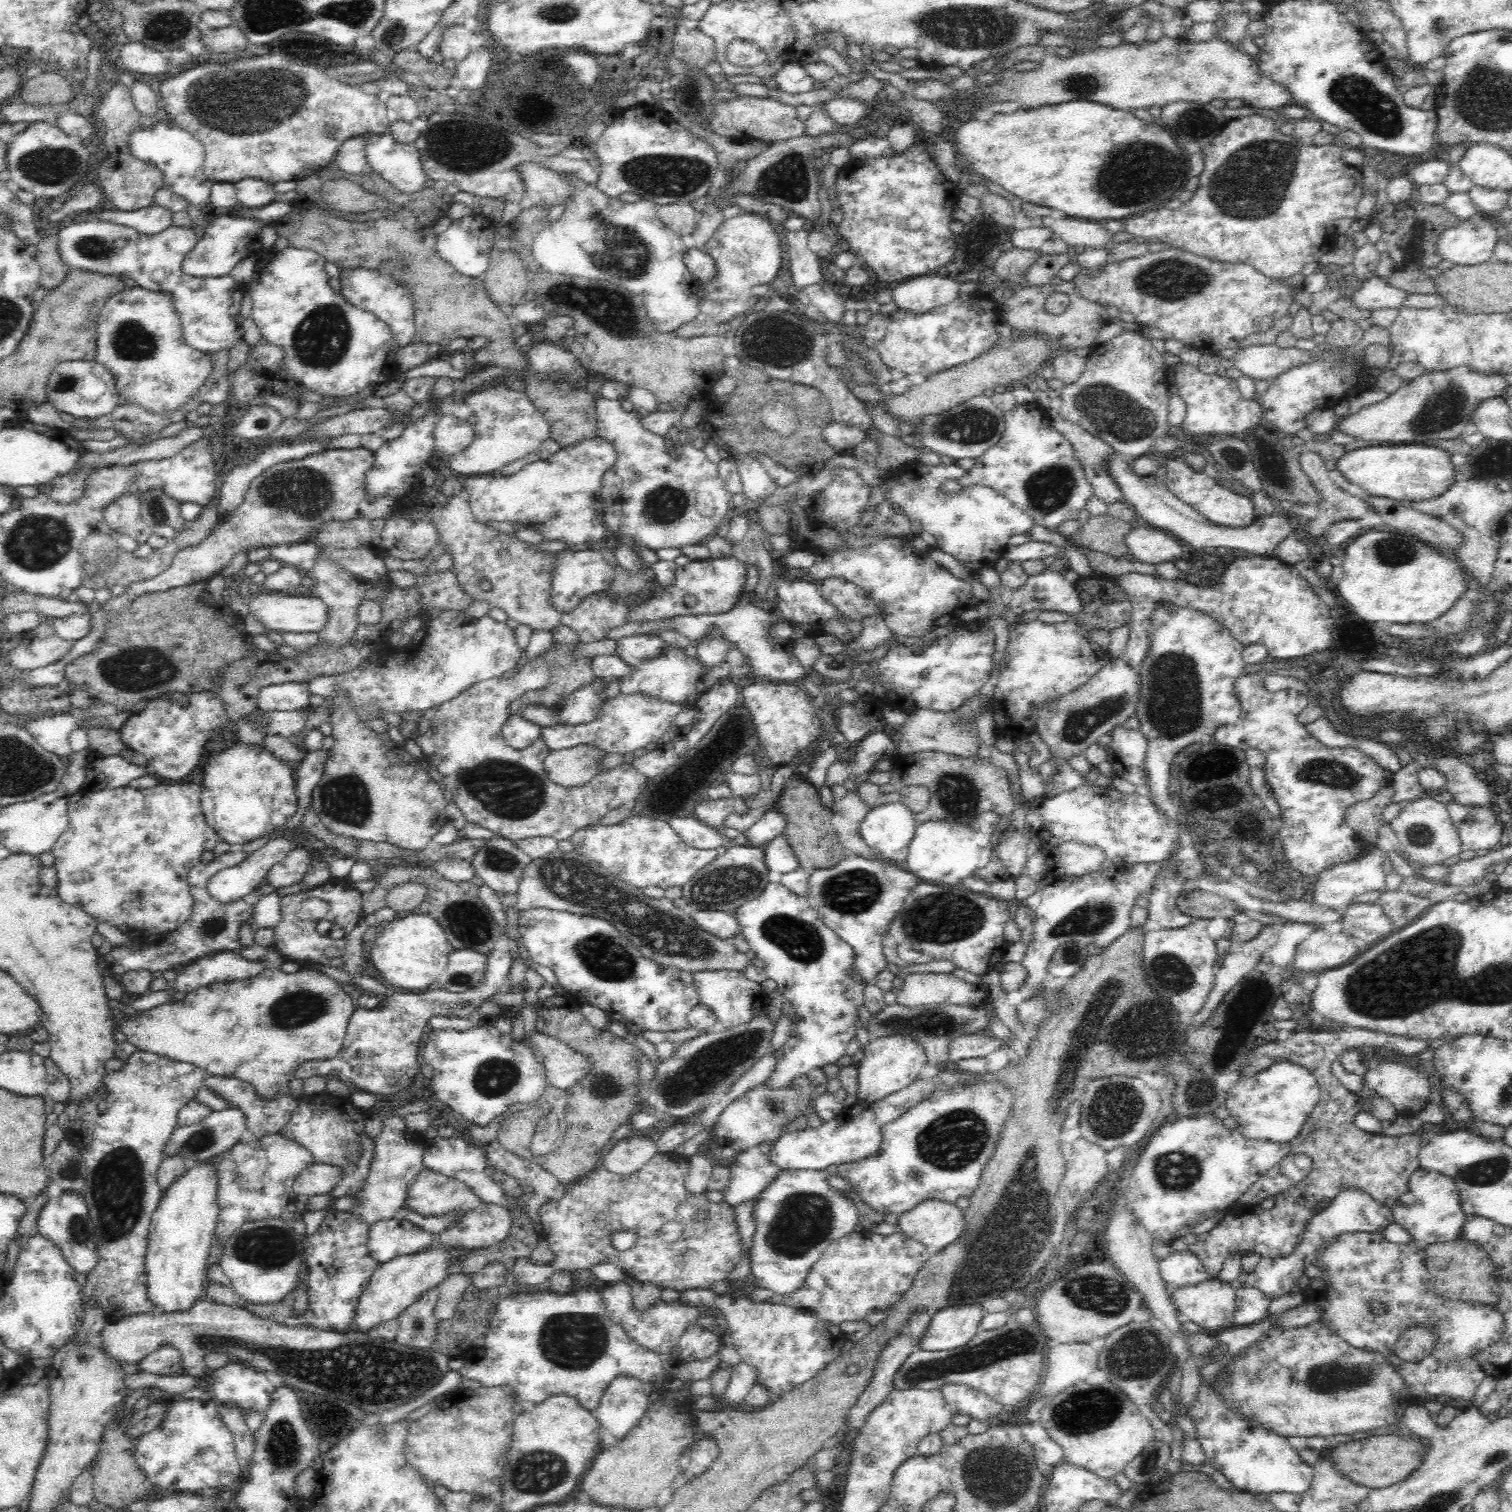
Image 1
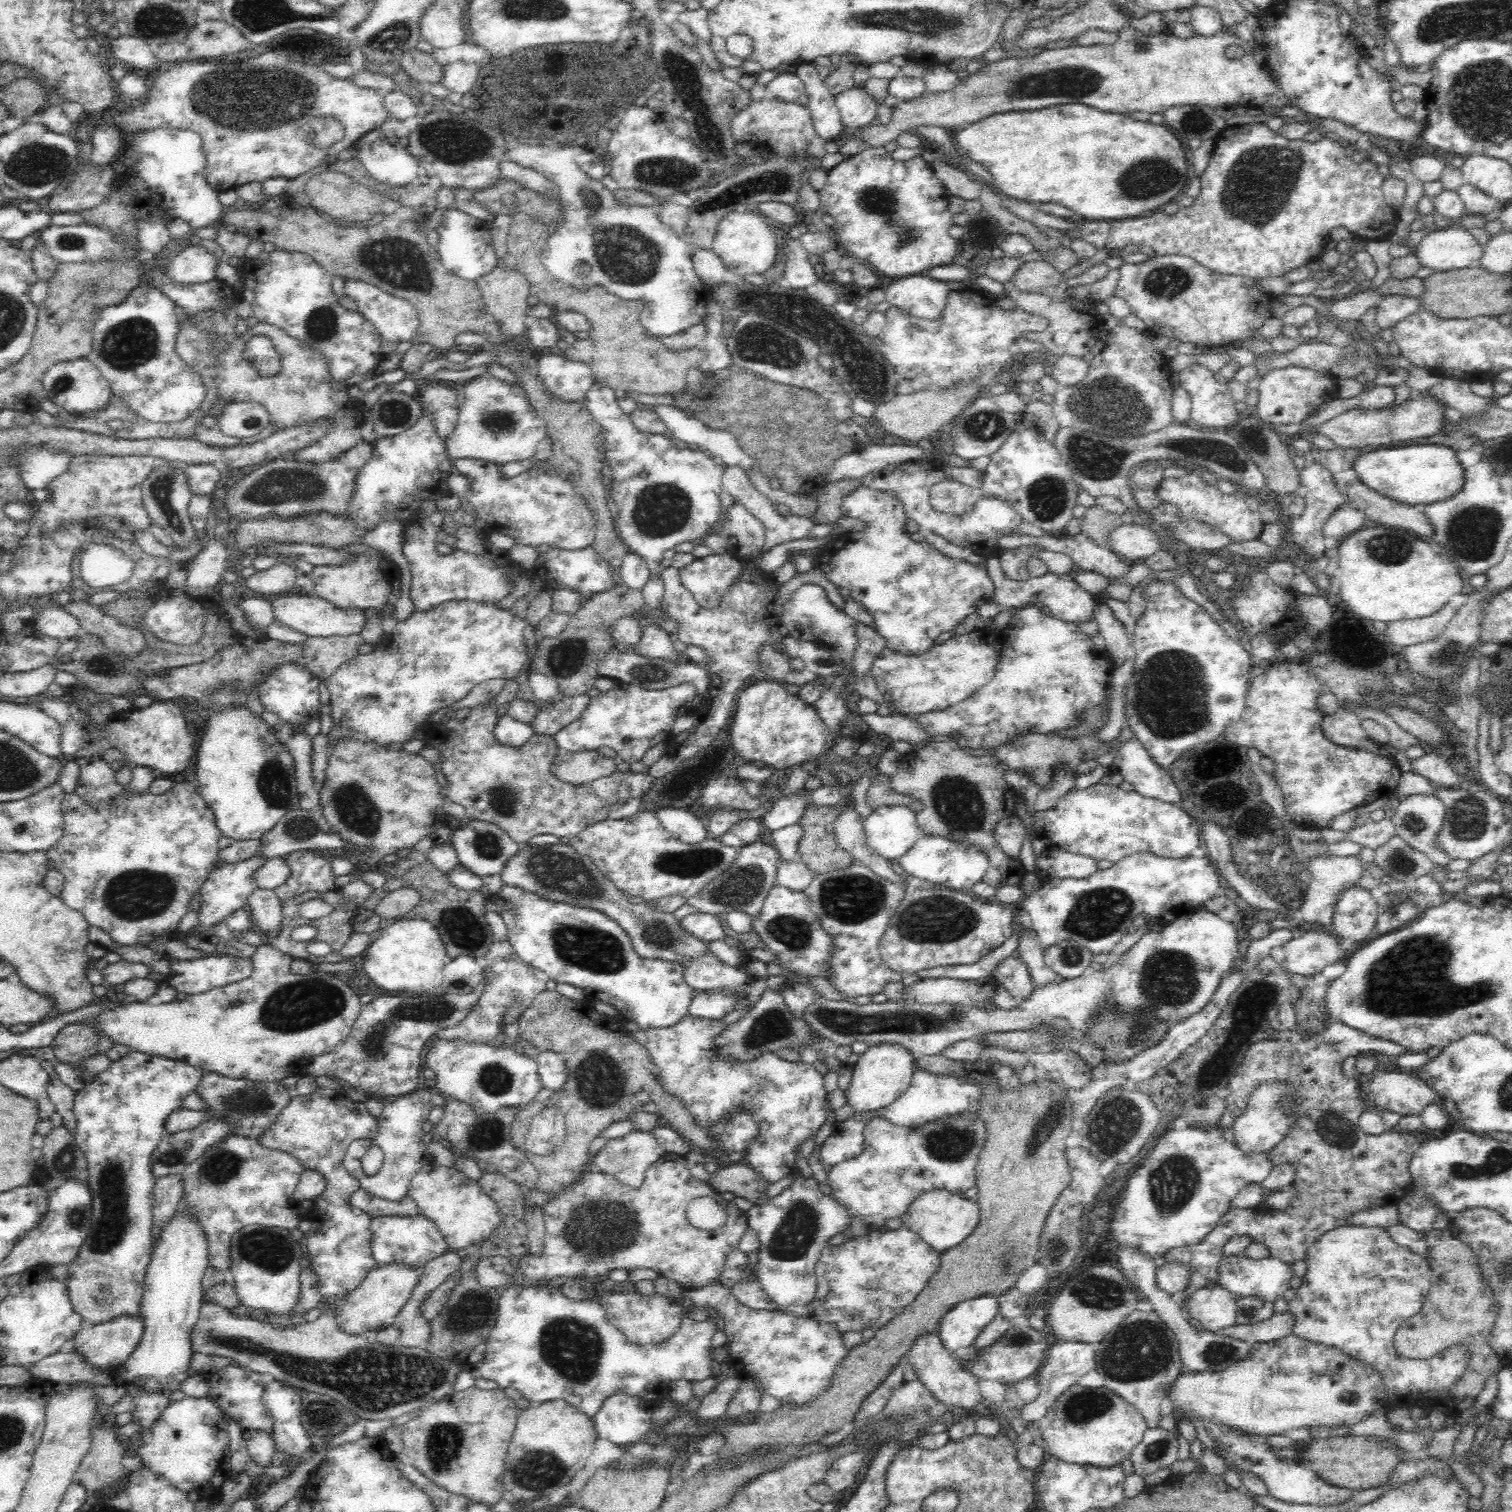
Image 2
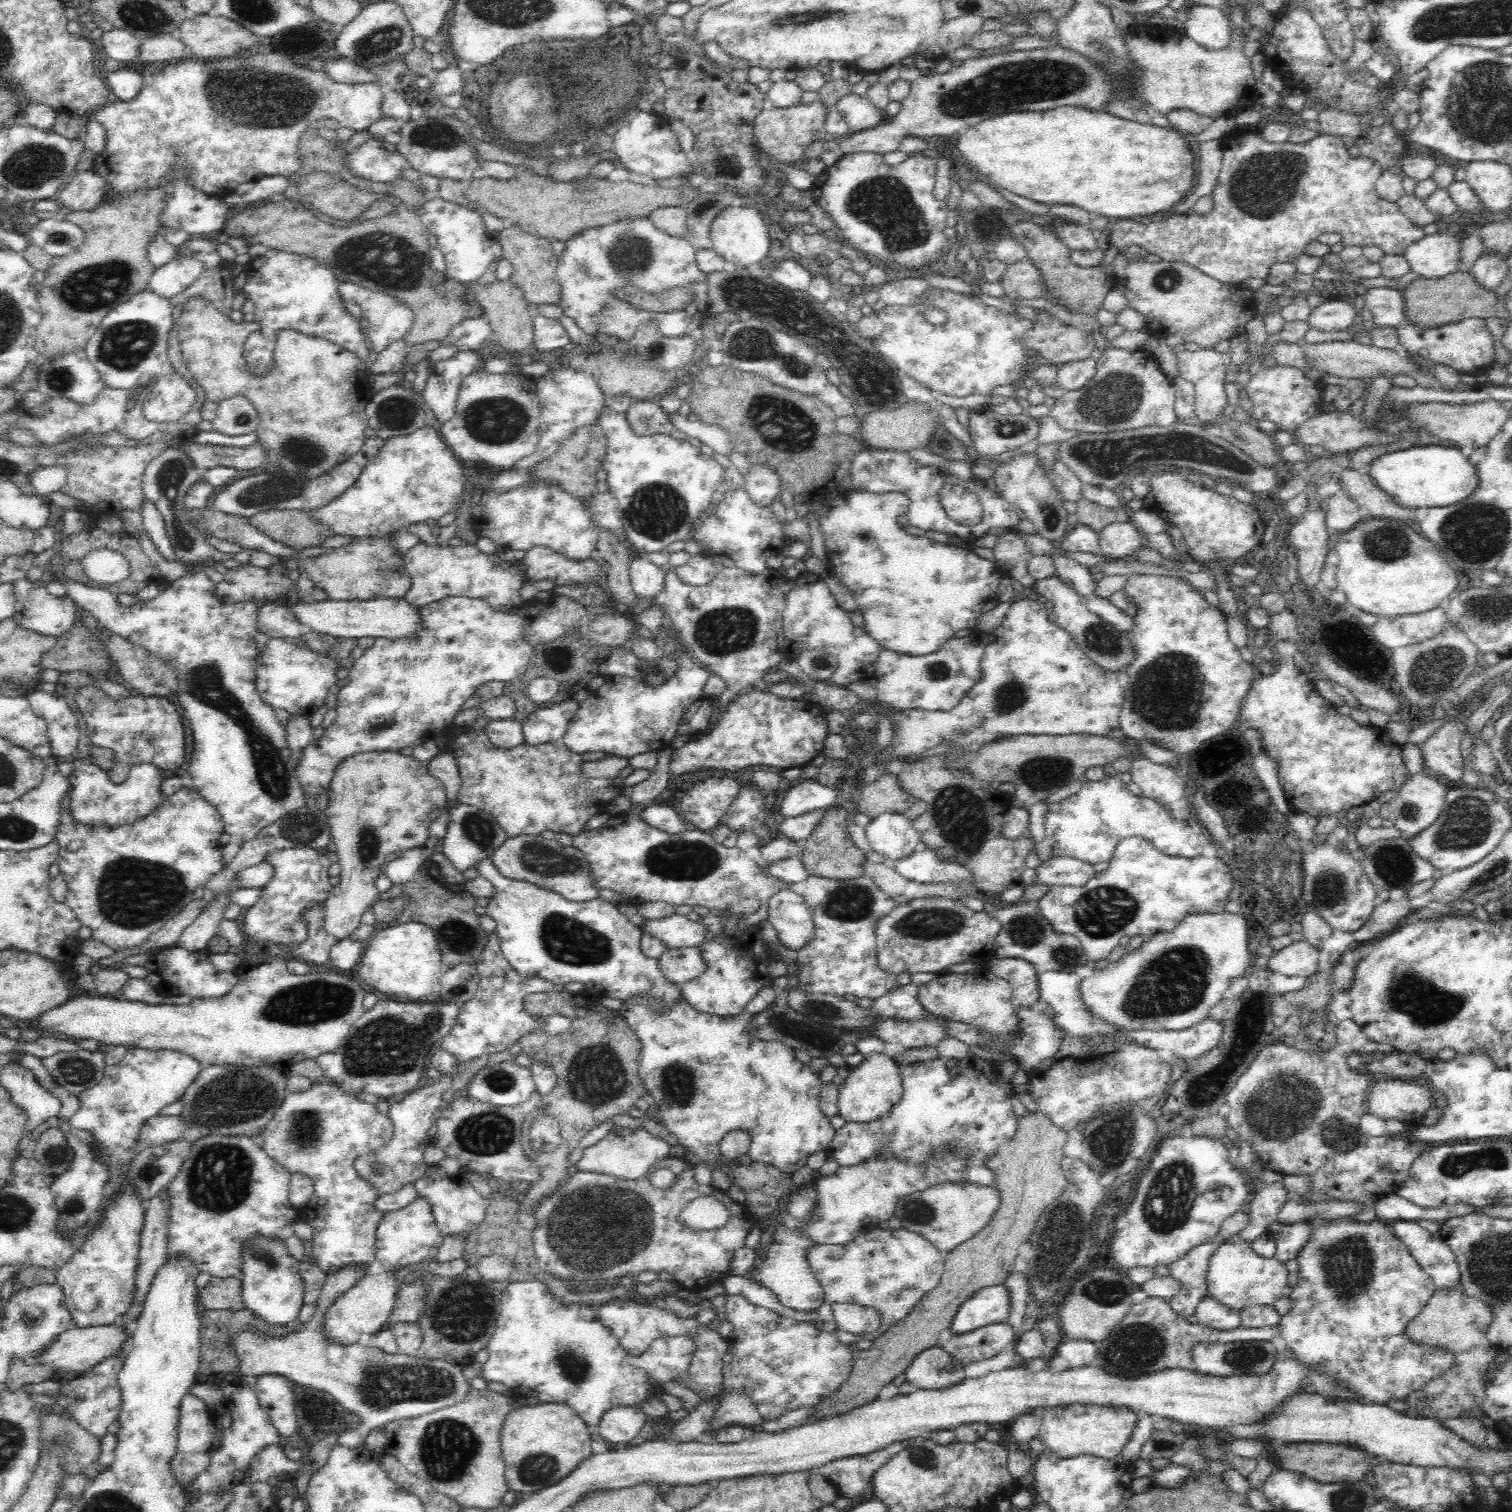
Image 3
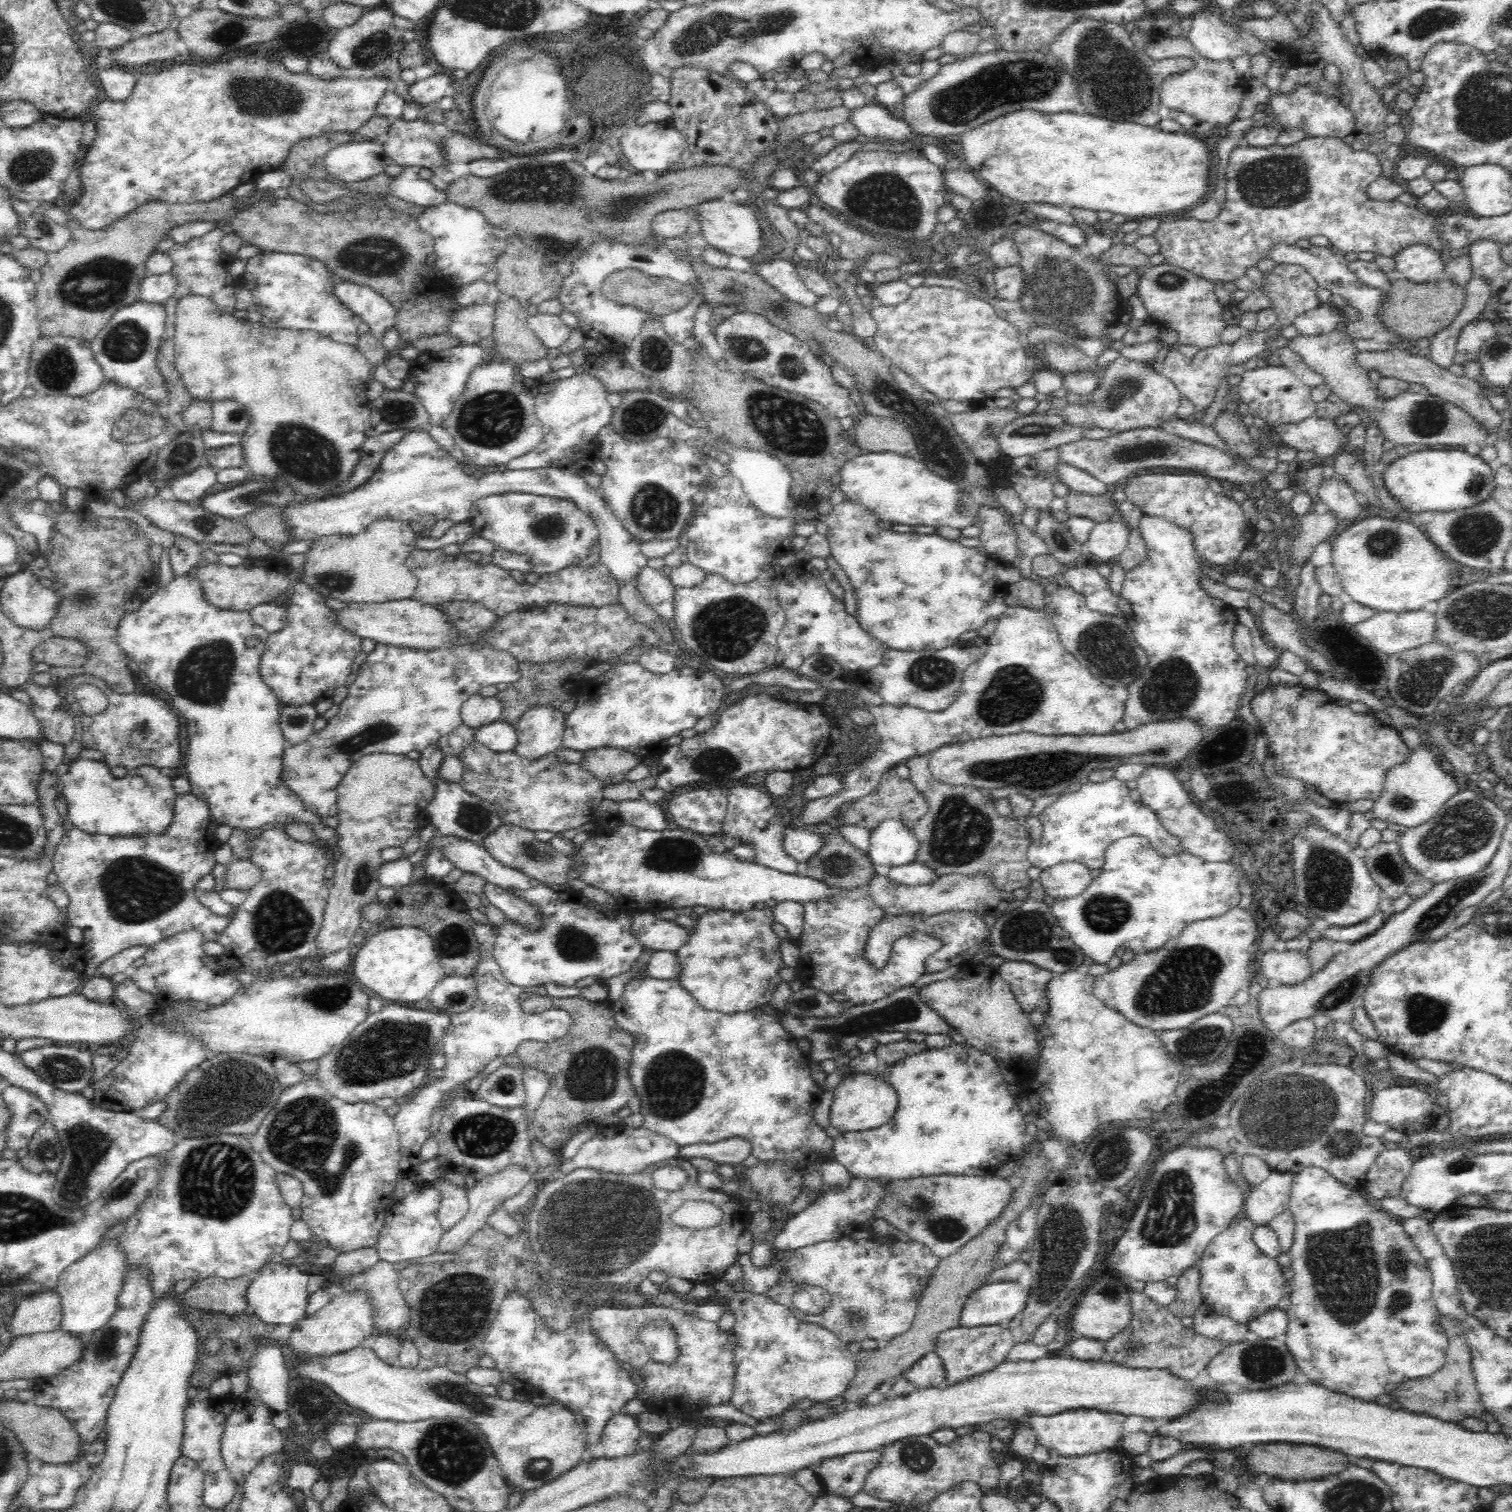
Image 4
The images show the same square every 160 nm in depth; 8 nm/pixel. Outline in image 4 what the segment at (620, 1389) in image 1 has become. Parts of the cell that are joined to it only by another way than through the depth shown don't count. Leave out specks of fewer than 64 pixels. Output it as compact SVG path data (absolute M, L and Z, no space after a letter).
M624 1413L614 1415L605 1426L601 1439L604 1458L620 1458L641 1452L638 1440L642 1435L636 1417Z

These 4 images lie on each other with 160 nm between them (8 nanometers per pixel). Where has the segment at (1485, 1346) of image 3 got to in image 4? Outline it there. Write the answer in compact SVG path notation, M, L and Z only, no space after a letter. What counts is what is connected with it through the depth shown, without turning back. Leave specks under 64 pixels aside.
M1439 1315L1439 1324L1449 1338L1449 1347L1443 1368L1430 1376L1414 1378L1401 1382L1389 1392L1391 1400L1400 1404L1401 1408L1413 1413L1431 1415L1445 1422L1460 1425L1465 1418L1481 1418L1485 1408L1480 1400L1480 1393L1475 1385L1476 1377L1471 1366L1471 1351L1466 1343L1461 1324L1452 1318Z

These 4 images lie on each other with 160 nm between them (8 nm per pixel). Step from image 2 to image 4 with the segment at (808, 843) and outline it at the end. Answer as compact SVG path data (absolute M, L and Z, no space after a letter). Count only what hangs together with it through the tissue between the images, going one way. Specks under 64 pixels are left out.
M834 825L834 833L826 835L826 846L808 860L807 872L807 877L822 882L834 890L842 891L869 885L876 874L867 854L845 842L836 825Z

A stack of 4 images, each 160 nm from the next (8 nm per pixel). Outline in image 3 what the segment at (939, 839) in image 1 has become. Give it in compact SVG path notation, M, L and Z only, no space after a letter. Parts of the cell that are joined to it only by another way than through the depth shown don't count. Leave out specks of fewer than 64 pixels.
M922 842L915 847L911 856L894 864L894 868L900 877L918 884L948 882L972 884L970 869L956 862L941 860L934 850L927 848Z

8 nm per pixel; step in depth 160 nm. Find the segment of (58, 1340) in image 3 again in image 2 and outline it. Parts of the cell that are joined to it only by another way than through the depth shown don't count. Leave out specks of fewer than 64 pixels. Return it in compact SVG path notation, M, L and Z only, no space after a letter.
M138 1316L121 1317L90 1326L90 1328L81 1328L74 1337L70 1338L69 1342L72 1343L72 1349L80 1353L81 1358L89 1366L114 1371L132 1355L132 1350L138 1346L144 1330L142 1318Z

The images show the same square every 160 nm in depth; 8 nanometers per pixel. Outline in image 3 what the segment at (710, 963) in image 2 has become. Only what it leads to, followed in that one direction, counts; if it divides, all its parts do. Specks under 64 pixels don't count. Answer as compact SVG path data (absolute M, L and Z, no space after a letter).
M696 947L667 949L657 960L664 977L679 986L704 972L704 960Z

